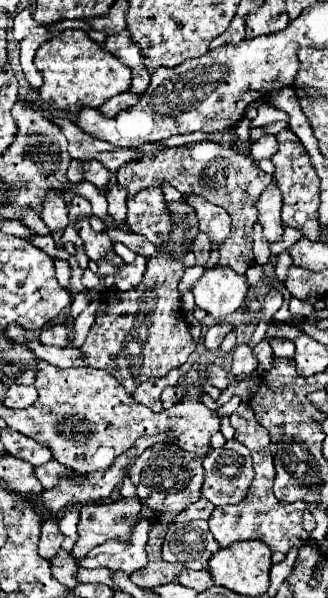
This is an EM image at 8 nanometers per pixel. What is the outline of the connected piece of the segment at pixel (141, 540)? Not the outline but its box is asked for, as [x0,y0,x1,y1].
[76,519,152,575]

